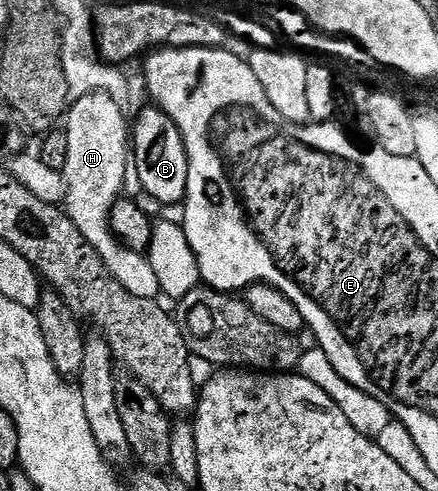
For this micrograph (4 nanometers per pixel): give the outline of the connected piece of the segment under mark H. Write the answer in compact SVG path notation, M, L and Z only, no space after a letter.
M103 91L85 95L71 102L64 116L64 130L68 137L68 161L64 172L66 176L64 210L67 217L76 225L76 229L84 233L88 245L92 245L96 253L100 253L108 273L112 273L112 277L116 277L116 281L120 281L120 285L124 285L124 289L132 293L132 297L157 300L162 286L160 281L156 281L156 273L152 269L149 258L140 253L132 253L132 249L119 243L110 228L110 210L114 202L123 194L124 169L132 159L132 131L128 126L128 119L126 123L125 117L122 116L122 110L124 110L123 106Z

